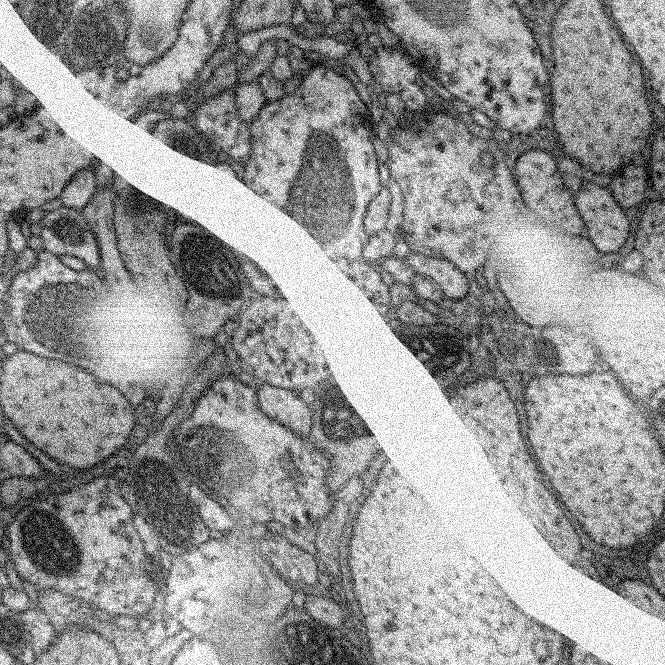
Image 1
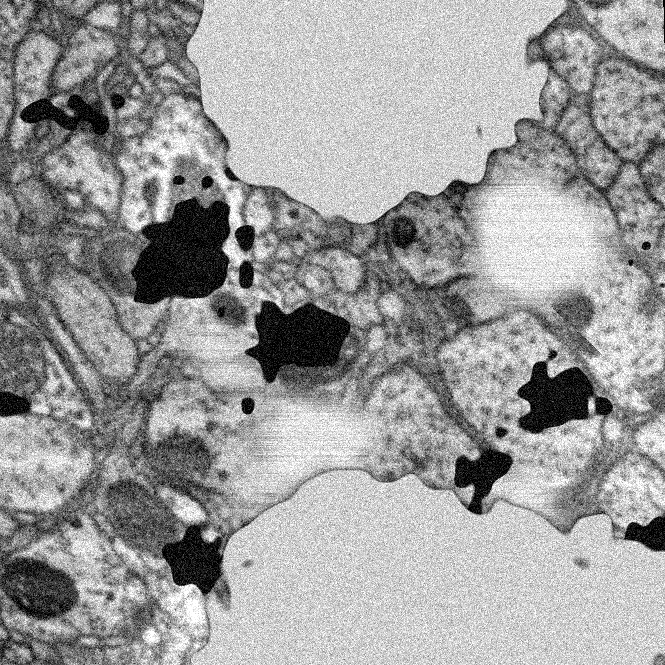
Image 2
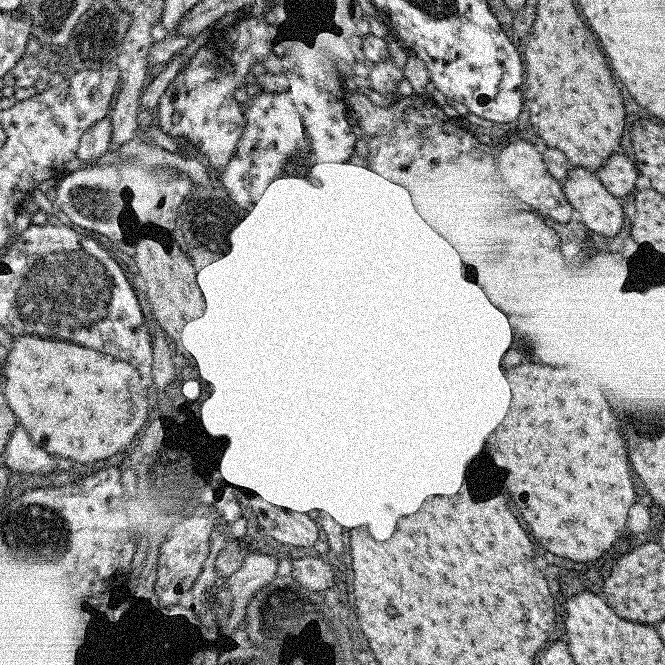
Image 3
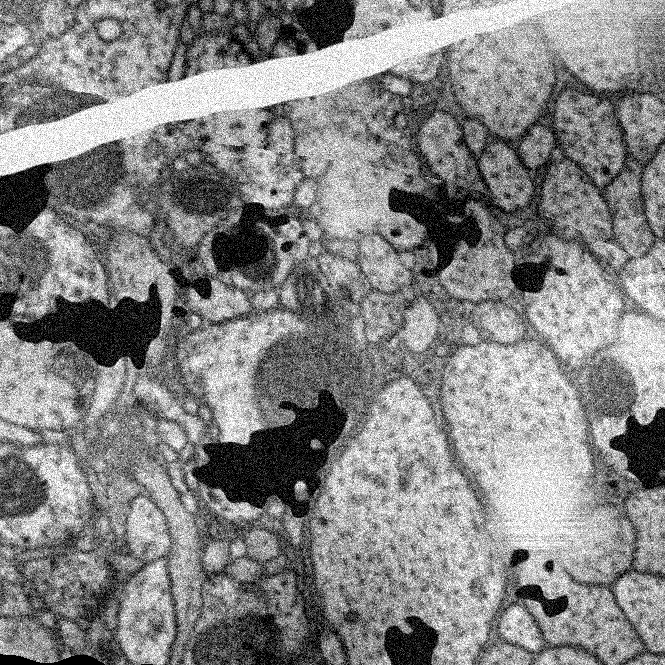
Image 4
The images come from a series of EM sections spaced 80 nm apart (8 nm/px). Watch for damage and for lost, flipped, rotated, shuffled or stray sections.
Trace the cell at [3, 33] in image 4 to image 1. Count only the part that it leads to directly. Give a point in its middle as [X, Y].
[83, 188]

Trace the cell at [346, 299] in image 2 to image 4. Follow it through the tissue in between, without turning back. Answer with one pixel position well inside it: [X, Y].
[381, 312]

